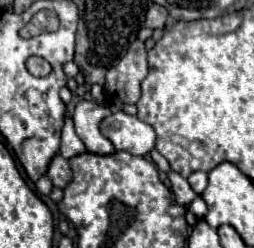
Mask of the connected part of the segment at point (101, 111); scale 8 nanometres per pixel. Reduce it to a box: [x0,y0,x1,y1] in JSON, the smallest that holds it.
[72,100,114,154]

